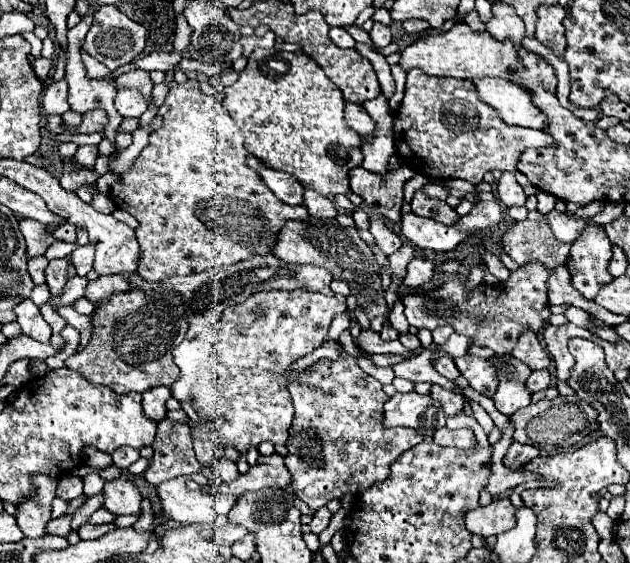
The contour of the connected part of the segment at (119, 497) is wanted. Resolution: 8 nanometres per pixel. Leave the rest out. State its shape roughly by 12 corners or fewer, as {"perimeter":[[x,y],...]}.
{"perimeter":[[127,479],[105,483],[113,515],[137,515],[143,496]]}

